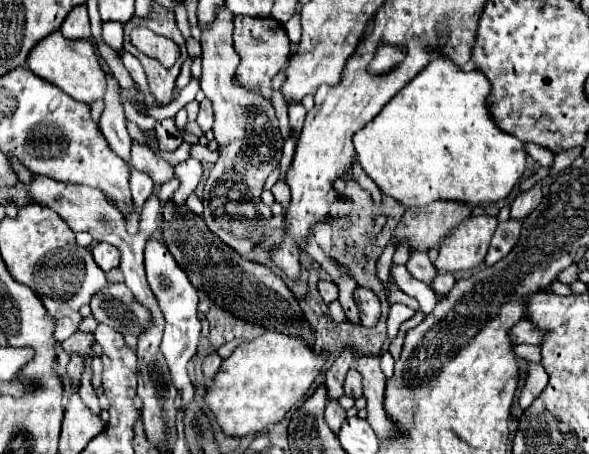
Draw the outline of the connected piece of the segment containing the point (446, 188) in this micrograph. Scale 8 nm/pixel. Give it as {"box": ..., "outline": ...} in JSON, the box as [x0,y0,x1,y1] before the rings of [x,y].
{"box":[354,52,526,206],"outline":[[[436,52],[434,60],[406,85],[382,112],[354,134],[358,162],[378,188],[408,206],[426,206],[434,200],[462,200],[474,206],[504,200],[526,170],[524,144],[500,130],[490,114],[490,82],[480,70],[464,72],[446,54]]]}

